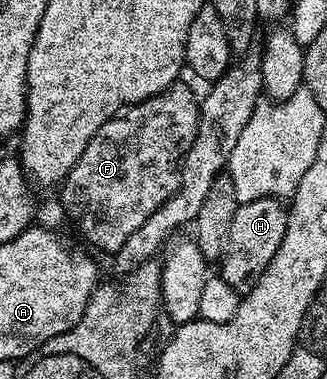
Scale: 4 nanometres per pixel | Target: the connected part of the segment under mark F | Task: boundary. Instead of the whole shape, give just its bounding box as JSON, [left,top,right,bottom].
[61,80,200,252]

